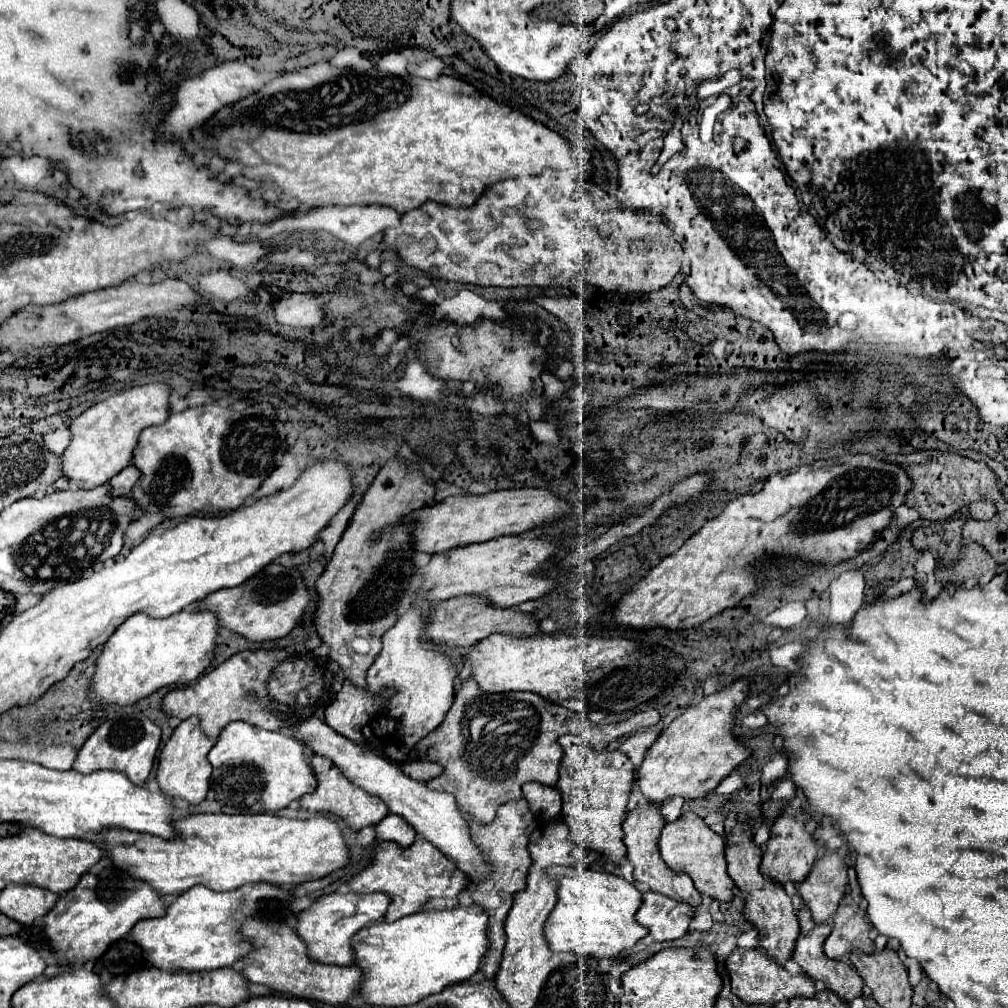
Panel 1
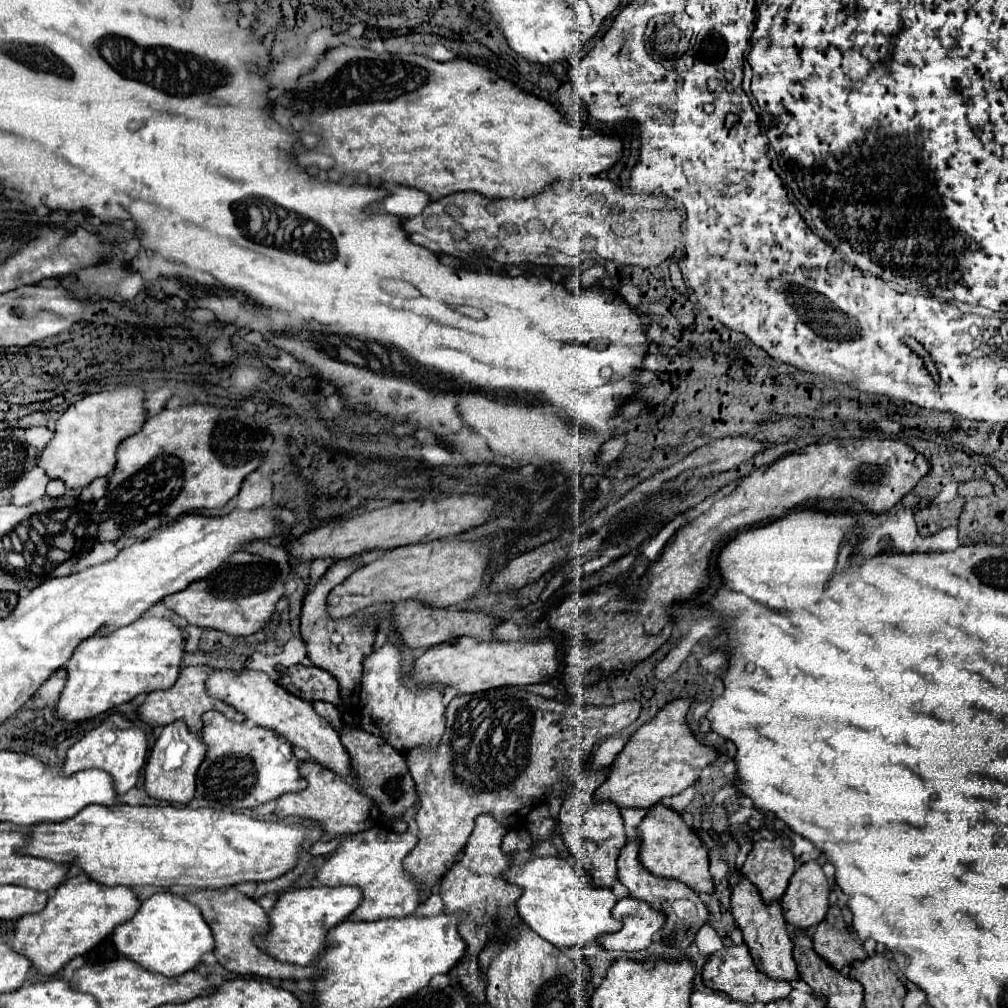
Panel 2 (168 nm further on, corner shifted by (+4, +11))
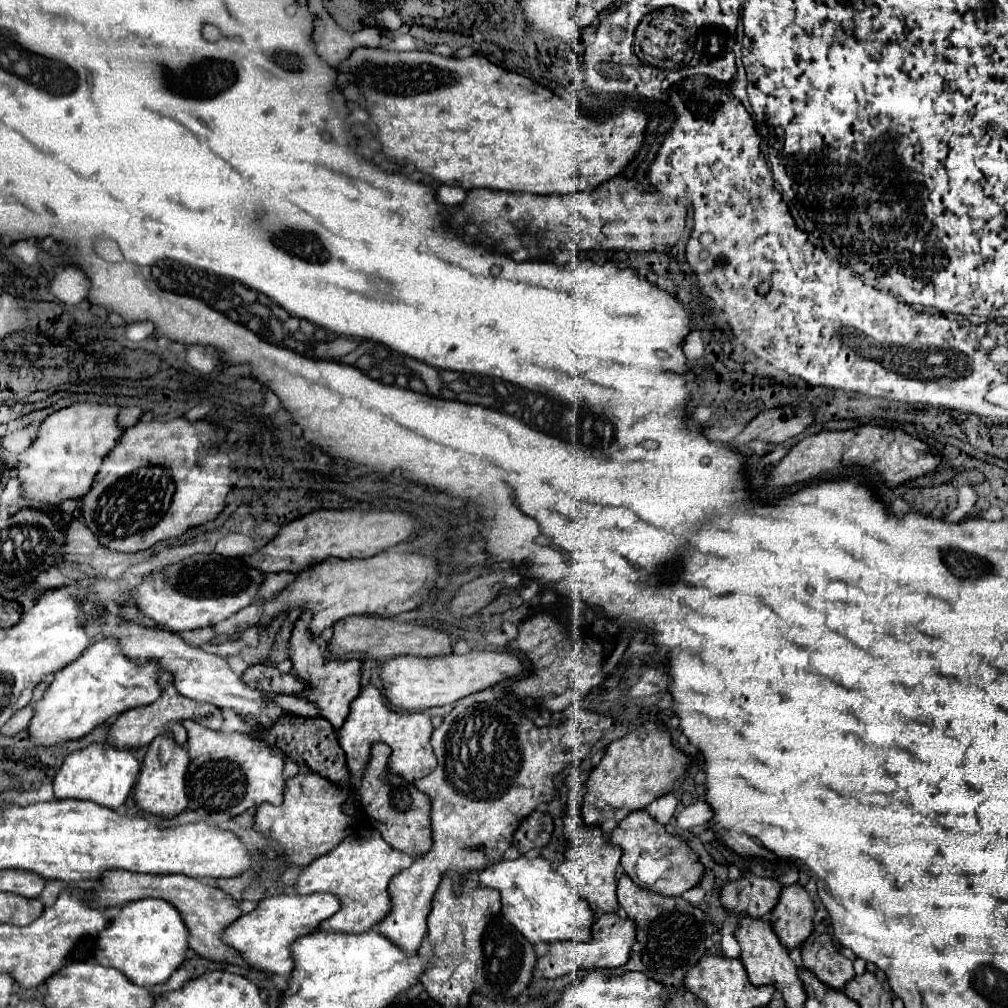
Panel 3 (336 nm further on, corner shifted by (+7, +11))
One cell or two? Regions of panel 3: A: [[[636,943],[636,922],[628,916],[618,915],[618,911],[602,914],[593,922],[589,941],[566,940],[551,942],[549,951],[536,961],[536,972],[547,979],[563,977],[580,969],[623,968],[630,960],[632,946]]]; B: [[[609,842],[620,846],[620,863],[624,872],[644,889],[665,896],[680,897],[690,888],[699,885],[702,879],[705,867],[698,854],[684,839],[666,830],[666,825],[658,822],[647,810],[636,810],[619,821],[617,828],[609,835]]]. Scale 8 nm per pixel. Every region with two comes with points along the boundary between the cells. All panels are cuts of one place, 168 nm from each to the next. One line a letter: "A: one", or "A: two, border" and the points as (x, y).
A: one
B: one

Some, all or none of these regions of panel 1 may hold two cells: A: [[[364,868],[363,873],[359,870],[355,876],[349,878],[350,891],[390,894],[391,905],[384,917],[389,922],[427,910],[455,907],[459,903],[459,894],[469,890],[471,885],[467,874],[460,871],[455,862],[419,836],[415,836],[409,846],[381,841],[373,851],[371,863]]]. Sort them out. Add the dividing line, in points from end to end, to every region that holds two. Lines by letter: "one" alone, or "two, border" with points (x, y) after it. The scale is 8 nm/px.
A: one

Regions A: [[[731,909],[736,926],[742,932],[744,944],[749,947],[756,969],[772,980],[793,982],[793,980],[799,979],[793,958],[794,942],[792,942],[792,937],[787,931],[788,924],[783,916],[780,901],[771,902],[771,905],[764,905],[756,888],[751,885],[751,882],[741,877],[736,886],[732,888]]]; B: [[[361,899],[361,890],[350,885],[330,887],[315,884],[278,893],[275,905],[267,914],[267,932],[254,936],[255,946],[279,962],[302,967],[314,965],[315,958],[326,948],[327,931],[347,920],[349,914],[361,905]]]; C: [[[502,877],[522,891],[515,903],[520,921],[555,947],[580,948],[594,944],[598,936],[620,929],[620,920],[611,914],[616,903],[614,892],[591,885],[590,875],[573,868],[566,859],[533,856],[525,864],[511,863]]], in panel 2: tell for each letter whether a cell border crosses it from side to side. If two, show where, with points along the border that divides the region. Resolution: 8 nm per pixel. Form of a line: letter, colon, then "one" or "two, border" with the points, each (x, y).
A: one
B: one
C: one

